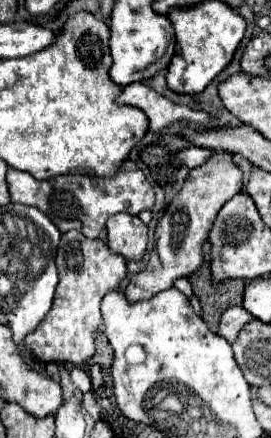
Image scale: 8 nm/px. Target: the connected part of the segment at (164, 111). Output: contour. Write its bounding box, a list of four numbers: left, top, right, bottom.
[117,82,215,132]

